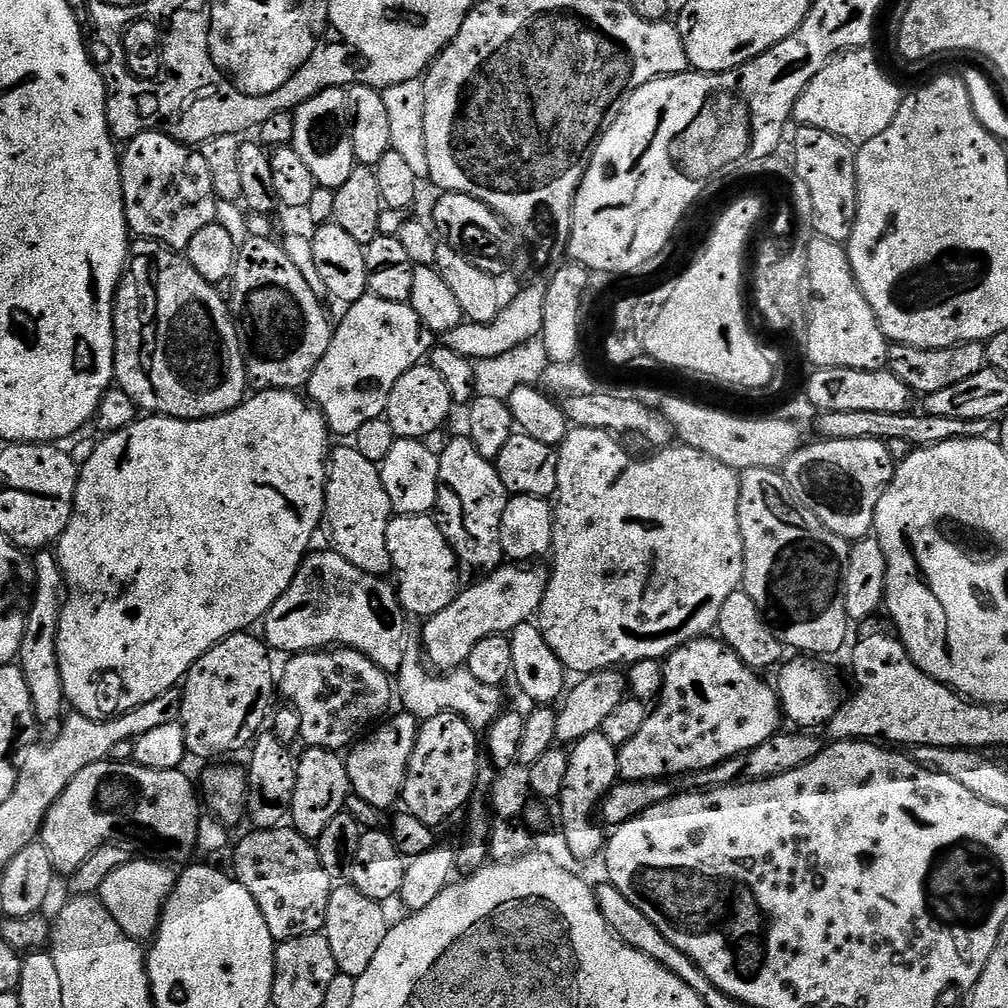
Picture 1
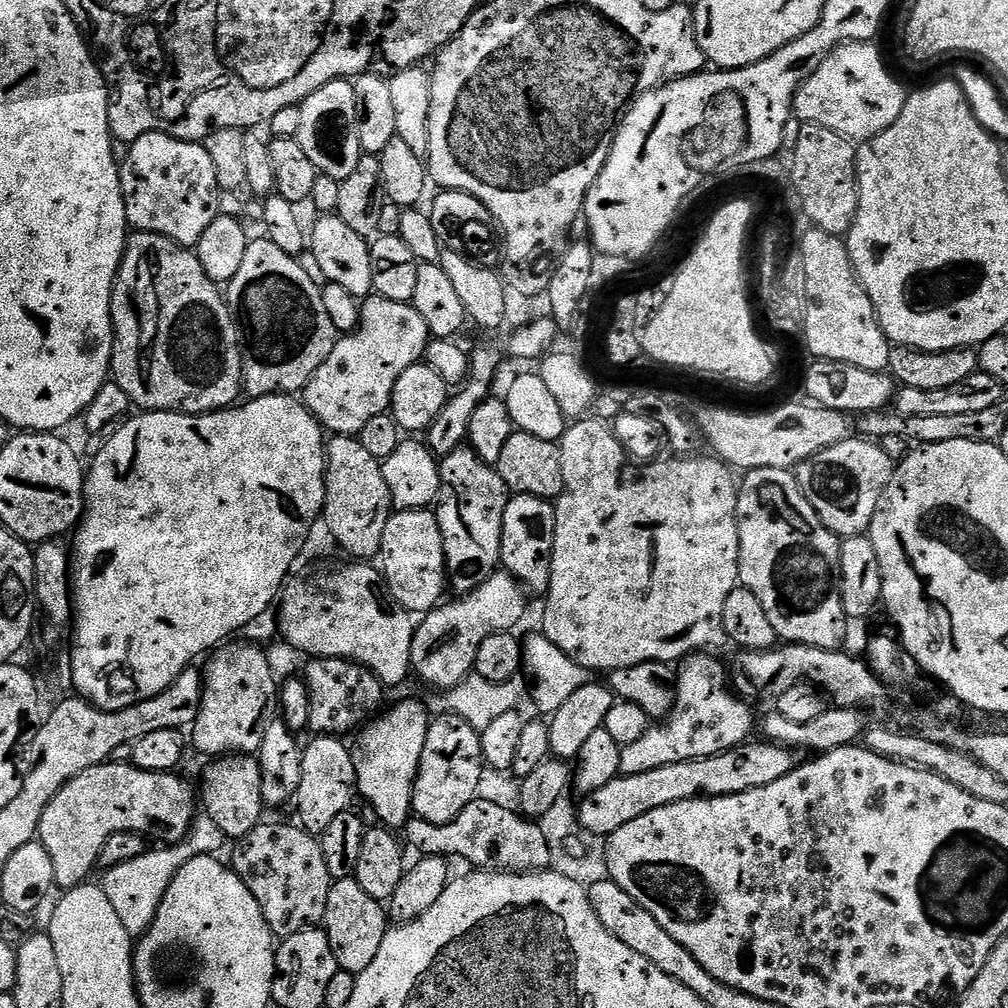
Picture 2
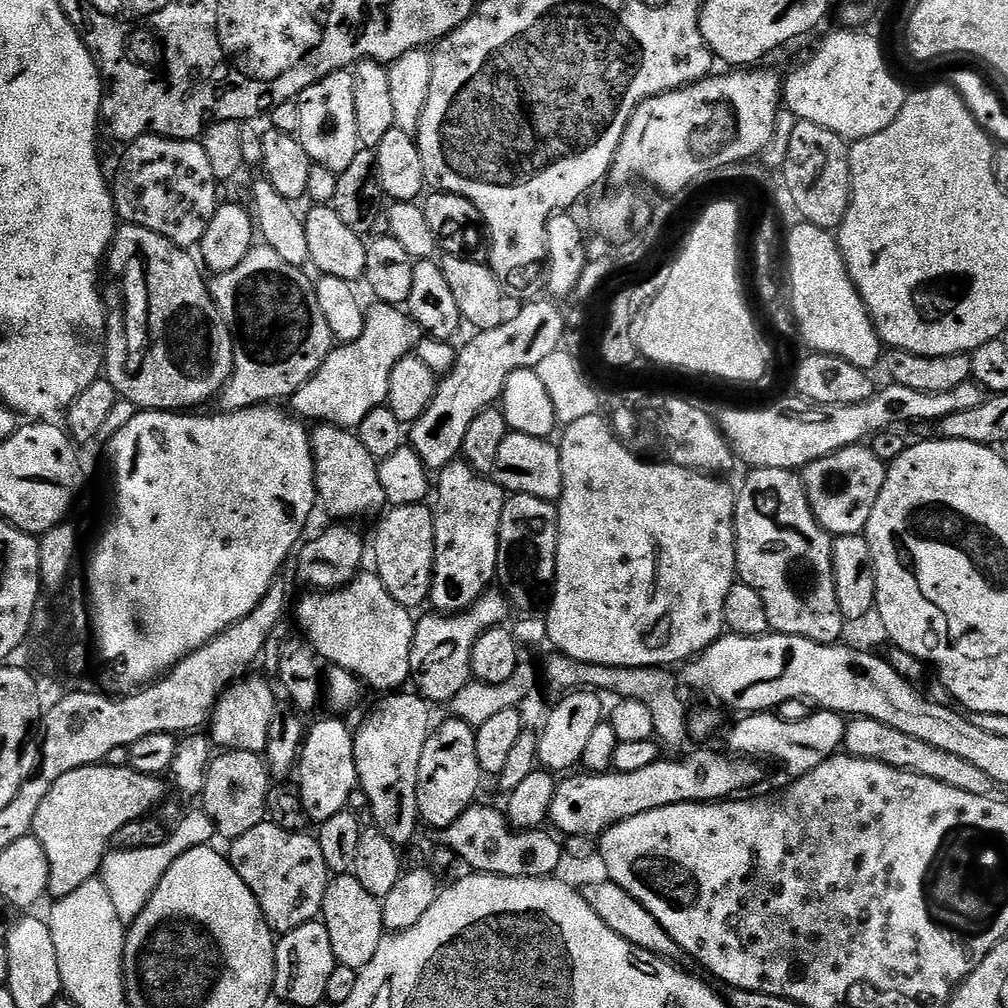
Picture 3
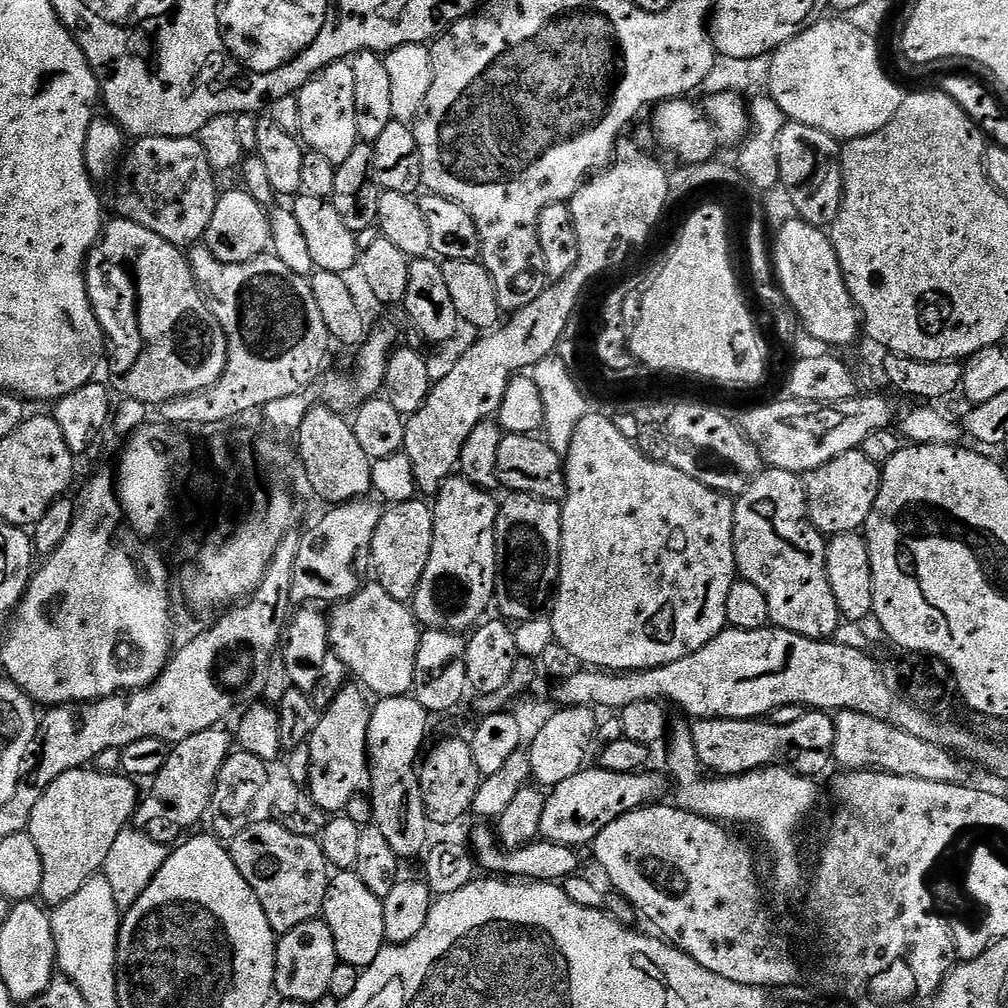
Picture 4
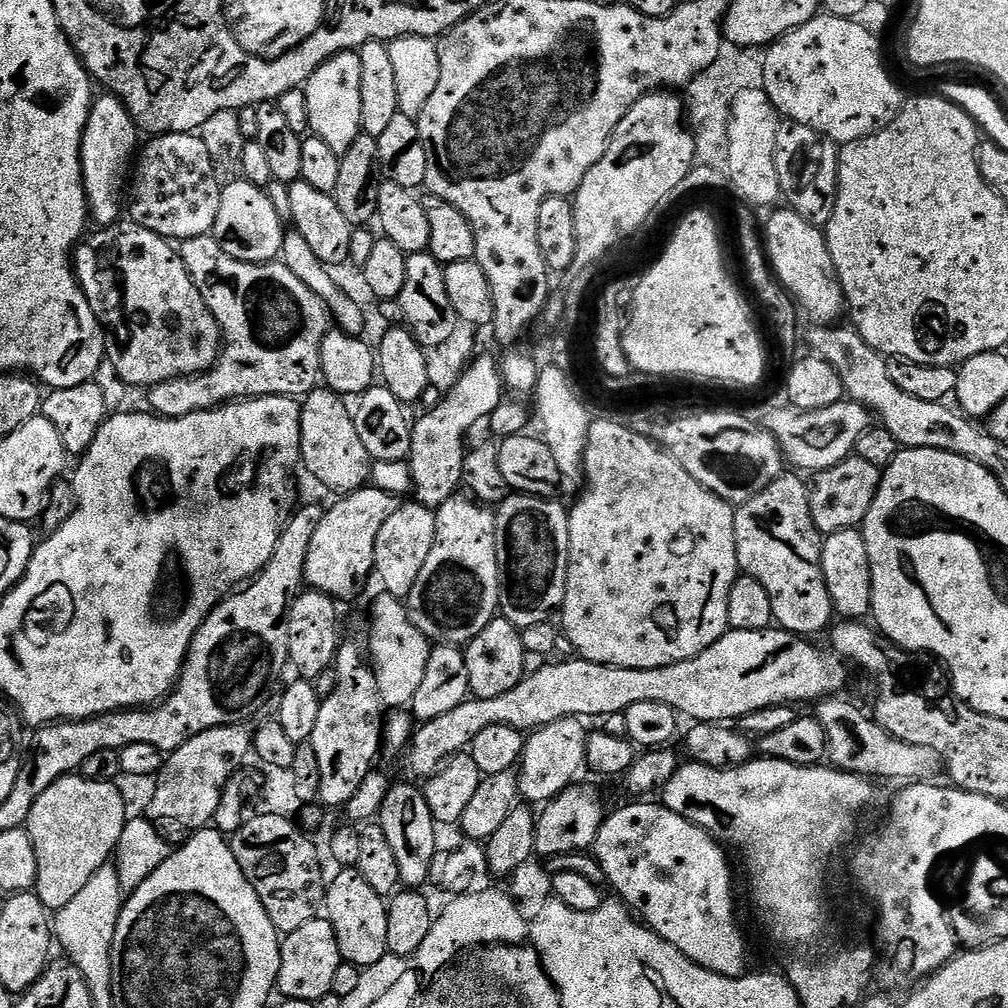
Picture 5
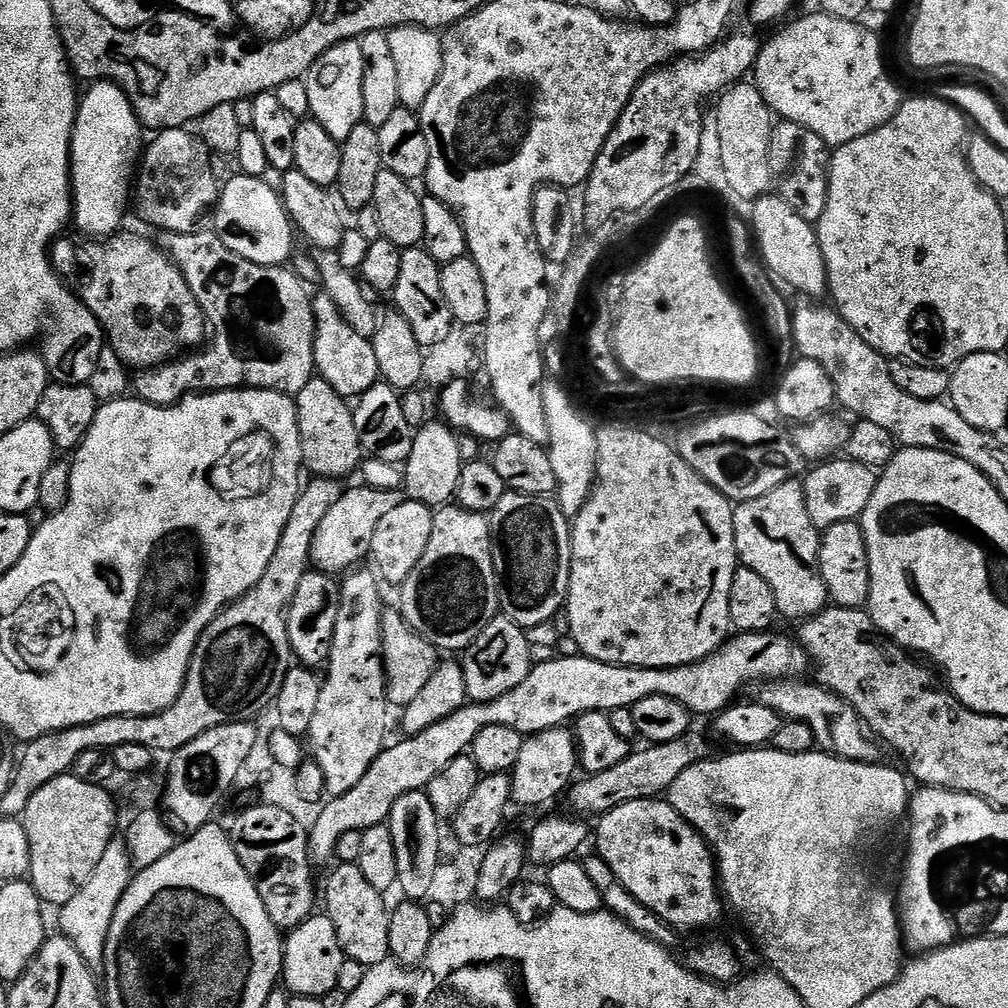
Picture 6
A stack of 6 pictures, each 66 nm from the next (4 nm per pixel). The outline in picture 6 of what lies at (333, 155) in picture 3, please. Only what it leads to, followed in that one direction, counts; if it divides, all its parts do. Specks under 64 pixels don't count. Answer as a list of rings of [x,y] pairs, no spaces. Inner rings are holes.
[[[359,39],[347,40],[322,54],[310,66],[310,70],[303,77],[306,86],[306,98],[309,99],[308,110],[311,119],[318,122],[318,126],[330,138],[343,142],[354,130],[354,126],[364,123],[362,110],[362,74],[364,73],[364,59],[360,49]]]

